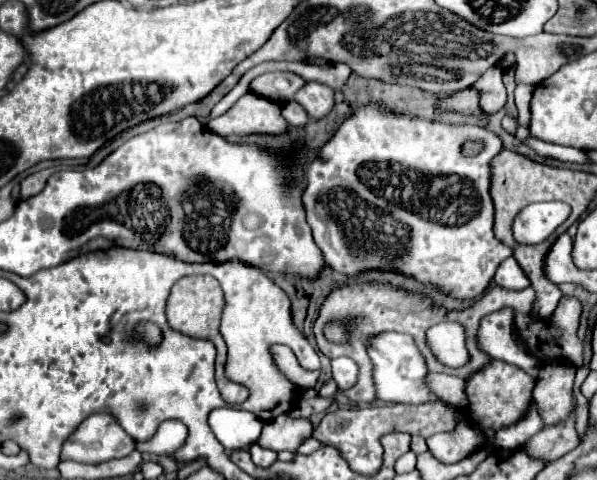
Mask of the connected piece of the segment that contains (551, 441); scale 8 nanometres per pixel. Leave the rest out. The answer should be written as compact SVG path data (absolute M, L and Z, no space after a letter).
M572 411L566 421L544 427L538 435L534 435L534 439L524 443L522 449L526 449L534 457L554 461L564 453L572 451L578 443L580 439L576 431L576 411Z

